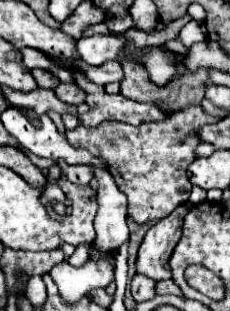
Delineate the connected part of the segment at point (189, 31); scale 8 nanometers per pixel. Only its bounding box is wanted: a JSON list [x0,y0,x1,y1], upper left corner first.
[177,20,207,46]

